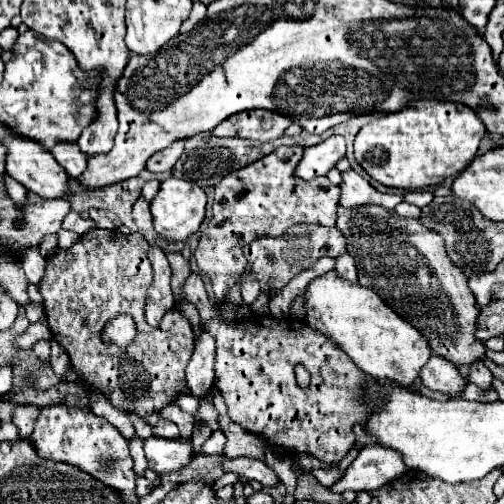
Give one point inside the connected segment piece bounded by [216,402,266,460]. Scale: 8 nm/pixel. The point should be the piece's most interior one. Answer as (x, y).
(240, 443)

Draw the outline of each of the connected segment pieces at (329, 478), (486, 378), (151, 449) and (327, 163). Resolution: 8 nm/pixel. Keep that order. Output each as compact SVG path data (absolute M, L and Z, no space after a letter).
M316 469L312 473L318 482L327 488L330 488L340 476L337 469Z
M474 362L474 364L470 364L470 374L468 374L468 382L470 384L476 384L476 386L480 386L482 390L486 390L486 388L490 388L492 386L492 372L488 370L488 366L484 364L484 362Z
M146 438L144 452L150 464L150 470L158 474L178 472L190 464L194 458L194 448L188 440L166 440L166 438Z
M330 136L328 140L304 148L302 160L298 162L294 176L302 180L312 180L316 176L324 176L336 162L346 154L346 142L342 136Z

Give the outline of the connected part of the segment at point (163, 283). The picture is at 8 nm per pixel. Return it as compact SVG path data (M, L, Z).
M160 248L148 250L148 260L154 270L154 280L146 294L146 308L144 316L150 326L158 326L164 314L174 308L174 296L170 290L170 266L166 254Z

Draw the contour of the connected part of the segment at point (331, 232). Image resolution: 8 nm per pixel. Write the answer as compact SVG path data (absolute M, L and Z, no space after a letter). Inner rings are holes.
M298 224L286 232L286 236L280 238L258 238L252 244L244 248L244 254L252 266L252 272L256 274L260 282L260 290L266 296L274 296L280 292L294 276L300 272L308 270L318 258L328 256L336 258L346 252L346 242L342 232L336 228L326 228L326 226L314 226L314 224Z

